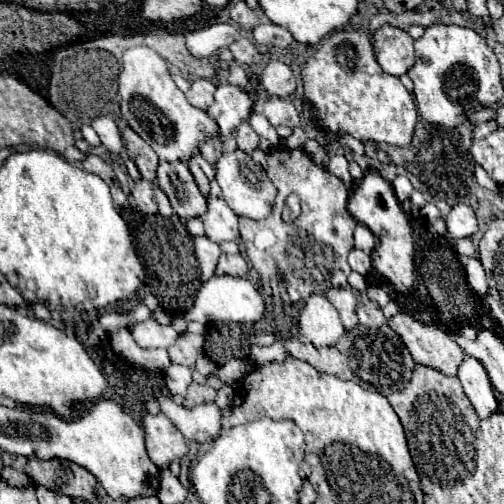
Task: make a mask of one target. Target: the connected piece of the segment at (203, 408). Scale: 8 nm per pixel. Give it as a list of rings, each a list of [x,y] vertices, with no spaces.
[[[156,392],[155,398],[161,411],[174,422],[174,426],[194,442],[212,442],[220,436],[222,412],[216,404],[200,404],[192,410],[176,404],[170,397]]]

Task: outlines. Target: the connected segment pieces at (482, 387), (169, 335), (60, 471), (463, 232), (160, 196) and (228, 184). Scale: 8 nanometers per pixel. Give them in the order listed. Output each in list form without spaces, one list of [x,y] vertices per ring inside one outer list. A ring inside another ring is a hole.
[[[466,356],[464,364],[460,366],[458,378],[462,382],[464,394],[468,396],[468,400],[472,402],[472,406],[480,418],[488,418],[492,412],[496,412],[498,402],[492,394],[490,380],[478,360],[474,360],[472,356]]]
[[[156,320],[138,322],[132,328],[132,336],[134,336],[136,344],[142,348],[168,348],[180,338],[180,334],[174,330],[174,326],[162,326]]]
[[[30,458],[24,472],[30,476],[32,482],[42,484],[54,492],[66,494],[70,498],[94,498],[98,480],[82,466],[66,460],[40,460]]]
[[[456,204],[446,216],[446,228],[454,238],[468,238],[478,232],[478,220],[470,206]]]
[[[154,186],[154,192],[156,192],[156,202],[158,202],[158,212],[160,212],[164,218],[170,218],[170,216],[172,216],[172,206],[170,206],[168,198],[164,196],[164,192],[162,192],[158,186]]]
[[[242,150],[226,152],[216,160],[214,170],[216,170],[216,182],[222,190],[222,198],[228,202],[228,206],[238,216],[248,216],[252,220],[264,220],[268,216],[268,212],[272,212],[272,204],[276,200],[276,188],[270,182],[270,178],[266,176],[264,168],[260,164],[256,164],[250,158],[250,154],[246,154]]]

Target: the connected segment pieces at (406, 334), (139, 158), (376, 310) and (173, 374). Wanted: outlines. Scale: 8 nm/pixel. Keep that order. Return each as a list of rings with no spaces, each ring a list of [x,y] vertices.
[[[404,312],[392,316],[388,324],[404,340],[416,364],[430,366],[446,376],[456,376],[466,354],[444,330],[420,324]]]
[[[124,128],[122,138],[124,138],[128,154],[136,162],[142,178],[154,182],[156,180],[156,168],[158,168],[156,152],[136,132],[132,132],[132,128]]]
[[[366,302],[366,304],[360,304],[360,306],[358,306],[358,318],[360,318],[360,324],[370,326],[370,328],[382,326],[382,324],[386,322],[384,316],[382,316],[380,306],[376,306],[376,304],[372,304],[372,302]]]
[[[172,364],[168,370],[166,370],[166,386],[172,394],[180,394],[180,396],[186,396],[186,388],[190,386],[192,382],[192,372],[194,368],[190,366],[182,366],[182,364]]]

